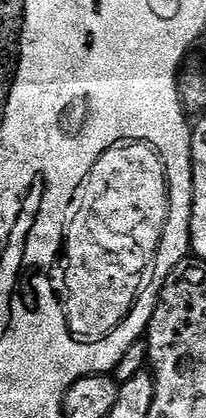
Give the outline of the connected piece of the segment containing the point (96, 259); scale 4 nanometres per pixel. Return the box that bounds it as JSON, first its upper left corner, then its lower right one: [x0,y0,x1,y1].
[63,142,169,344]

